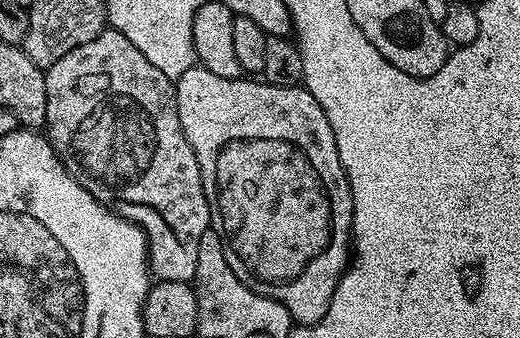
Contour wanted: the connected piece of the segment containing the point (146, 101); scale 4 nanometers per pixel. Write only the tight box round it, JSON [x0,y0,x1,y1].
[44,28,211,282]

